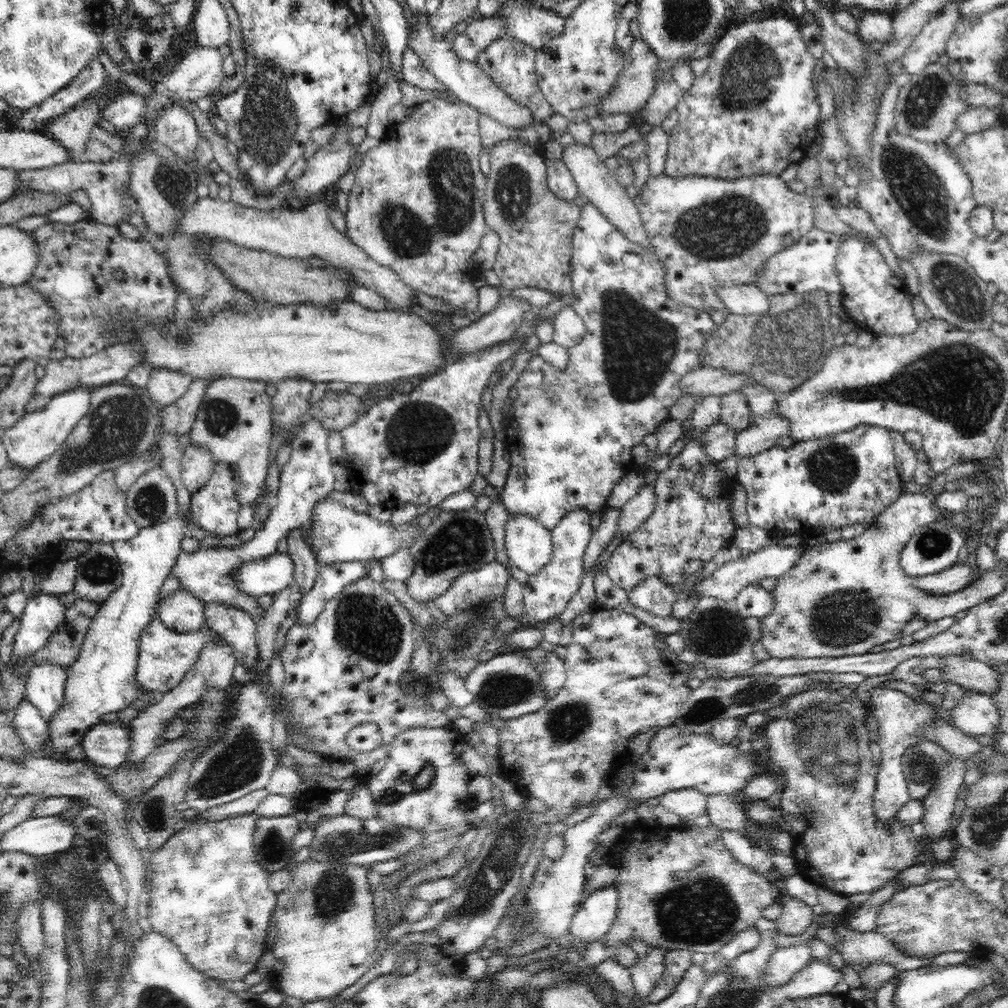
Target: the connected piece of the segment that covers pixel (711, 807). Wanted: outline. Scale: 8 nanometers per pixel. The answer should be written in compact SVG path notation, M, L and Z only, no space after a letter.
M712 794L707 797L707 816L712 826L718 829L734 830L742 837L748 838L746 827L750 819L744 815L739 802L732 800L723 794Z

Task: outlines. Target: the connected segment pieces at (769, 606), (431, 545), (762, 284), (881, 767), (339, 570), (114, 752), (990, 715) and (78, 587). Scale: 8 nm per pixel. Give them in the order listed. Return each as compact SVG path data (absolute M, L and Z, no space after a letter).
M748 584L738 592L735 600L732 602L738 614L742 619L756 618L758 620L765 618L774 607L772 593L764 589L760 584Z
M476 507L468 510L440 511L429 526L416 538L408 551L414 557L414 572L405 581L408 594L419 603L434 601L444 594L458 576L468 570L478 570L496 560L494 537L485 514Z
M814 227L809 230L796 244L774 254L764 264L764 270L756 274L754 285L769 294L811 293L824 291L828 294L841 294L842 285L836 272L836 257L840 242L848 239L848 235L836 235L832 232L824 232Z
M892 673L868 677L855 690L857 699L878 722L878 742L869 743L872 761L876 762L877 784L874 792L875 816L881 822L888 822L897 816L897 813L910 802L910 794L904 773L902 773L902 757L905 750L924 742L920 732L934 720L933 706L924 701L916 701L906 693L894 690L892 687L879 686L882 682L891 679Z
M365 561L334 562L322 567L318 570L312 590L300 599L300 606L297 608L297 624L312 624L324 611L326 604L345 586L366 576Z
M118 720L94 724L82 740L85 757L106 768L120 768L129 753L131 737L128 726Z
M969 691L951 709L953 724L964 734L971 736L993 736L1000 722L1000 711L993 695Z
M92 541L77 565L72 591L81 600L102 604L121 585L123 568L111 543Z

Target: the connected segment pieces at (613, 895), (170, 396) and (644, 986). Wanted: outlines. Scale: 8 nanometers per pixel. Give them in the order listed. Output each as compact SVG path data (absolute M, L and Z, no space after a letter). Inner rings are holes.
M614 886L592 892L574 913L568 934L588 944L602 940L616 918L617 904L618 893Z
M158 368L150 371L150 381L146 390L149 398L164 408L184 396L193 380L190 374L183 374L180 370Z
M650 947L647 956L639 958L639 962L629 968L637 996L647 996L661 979L666 968L666 953L664 948Z

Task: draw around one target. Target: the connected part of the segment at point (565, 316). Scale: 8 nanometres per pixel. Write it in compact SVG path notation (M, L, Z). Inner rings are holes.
M564 306L554 316L554 334L555 344L571 350L573 346L578 345L585 336L586 327L584 322L576 314L571 306Z

